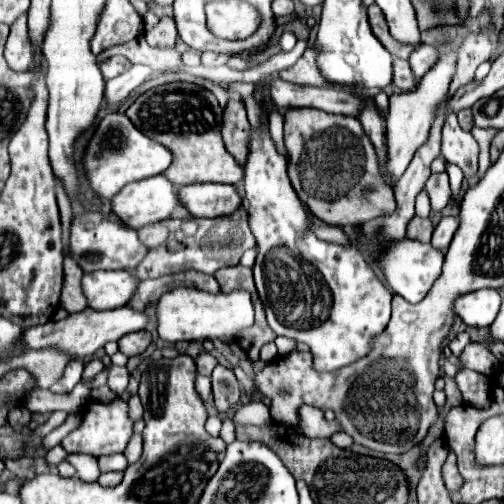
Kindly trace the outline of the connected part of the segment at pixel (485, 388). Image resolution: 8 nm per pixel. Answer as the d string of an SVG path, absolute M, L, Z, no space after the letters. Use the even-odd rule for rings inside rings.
M460 368L454 380L466 404L480 406L480 408L486 408L490 404L492 396L490 396L490 382L487 376L474 372L474 370L468 370L468 368Z

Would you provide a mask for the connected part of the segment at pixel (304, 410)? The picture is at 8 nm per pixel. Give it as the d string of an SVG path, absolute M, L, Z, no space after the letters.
M300 406L300 430L308 438L328 438L336 432L342 432L338 420L328 422L324 418L324 412L312 406Z

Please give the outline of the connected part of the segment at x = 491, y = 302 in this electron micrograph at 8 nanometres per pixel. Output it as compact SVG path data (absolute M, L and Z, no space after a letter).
M478 290L464 294L456 300L456 314L464 324L474 328L486 328L498 316L502 296L498 290Z

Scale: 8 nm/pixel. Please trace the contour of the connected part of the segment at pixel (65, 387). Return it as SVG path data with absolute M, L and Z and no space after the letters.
M72 360L72 362L66 366L64 376L62 376L56 384L52 384L50 390L52 390L54 394L68 394L68 392L72 392L72 388L74 388L74 386L80 382L80 378L82 378L82 370L84 370L84 362L82 362L82 360Z

